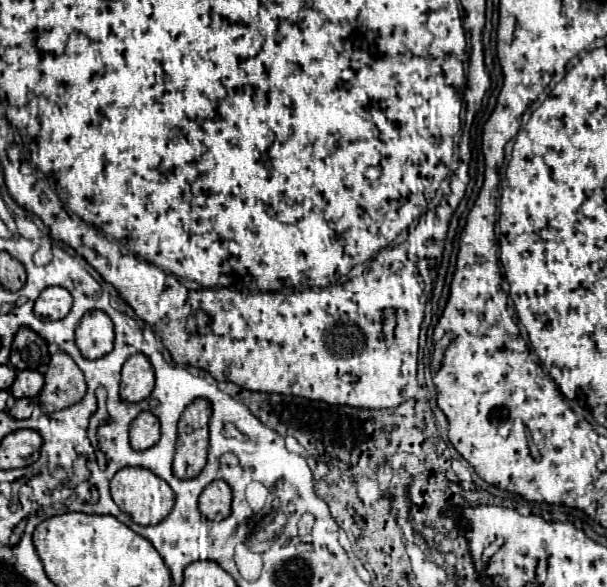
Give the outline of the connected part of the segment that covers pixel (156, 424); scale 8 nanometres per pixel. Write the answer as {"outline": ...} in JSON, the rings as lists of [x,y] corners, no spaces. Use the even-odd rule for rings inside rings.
{"outline":[[[142,411],[130,425],[130,445],[136,451],[152,447],[160,439],[160,421],[154,413]]]}

